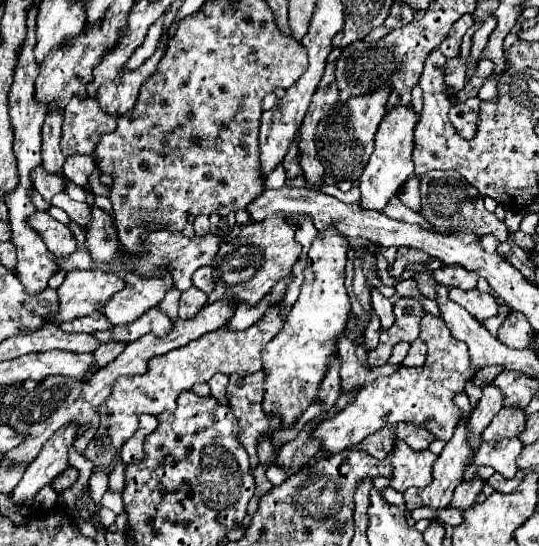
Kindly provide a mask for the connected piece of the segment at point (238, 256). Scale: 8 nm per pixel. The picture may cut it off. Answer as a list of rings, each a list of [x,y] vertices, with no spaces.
[[[269,215],[265,221],[243,225],[237,239],[229,243],[221,243],[219,253],[215,255],[213,281],[215,289],[209,293],[207,303],[215,303],[219,299],[229,299],[237,303],[259,303],[265,293],[283,277],[291,273],[291,267],[299,259],[301,245],[295,243],[295,229],[285,221],[285,215]]]

